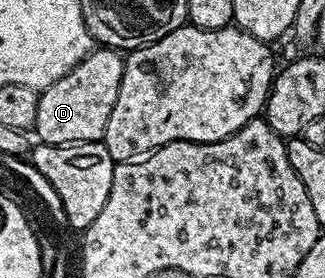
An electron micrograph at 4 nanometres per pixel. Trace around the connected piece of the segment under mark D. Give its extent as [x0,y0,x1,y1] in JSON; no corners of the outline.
[34,48,124,146]

